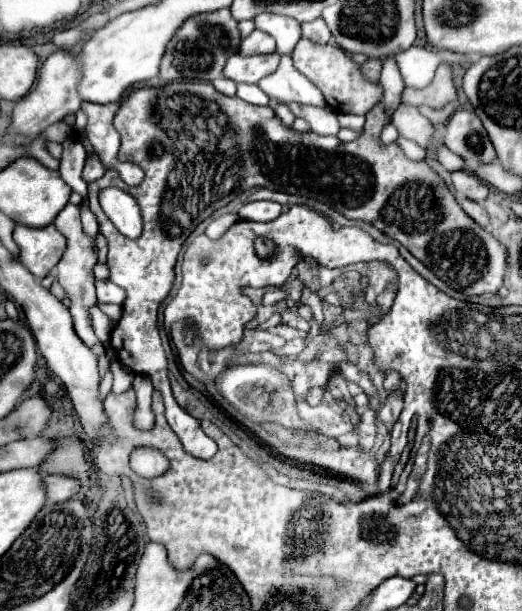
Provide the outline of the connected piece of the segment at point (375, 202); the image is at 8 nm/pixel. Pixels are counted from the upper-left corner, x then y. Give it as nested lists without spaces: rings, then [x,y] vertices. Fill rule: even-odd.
[[[174,82],[164,88],[142,88],[124,100],[114,116],[114,128],[118,130],[122,142],[118,160],[134,162],[144,170],[144,180],[138,186],[128,186],[116,170],[108,170],[106,176],[92,182],[88,186],[90,210],[100,222],[100,232],[108,240],[108,268],[110,280],[126,290],[126,300],[122,304],[122,318],[112,330],[112,348],[116,350],[116,358],[130,368],[134,374],[144,374],[152,380],[154,388],[162,394],[166,406],[166,420],[170,428],[178,434],[186,452],[198,458],[212,458],[216,454],[216,444],[202,432],[200,422],[192,418],[186,410],[178,406],[172,396],[168,382],[168,362],[164,350],[160,346],[160,334],[156,324],[158,306],[166,300],[174,284],[174,266],[178,252],[188,238],[188,234],[206,220],[212,212],[224,208],[234,200],[238,190],[250,188],[270,188],[286,194],[312,196],[320,202],[326,202],[338,214],[348,220],[362,220],[374,224],[378,230],[398,240],[404,248],[408,248],[424,266],[428,266],[440,280],[448,286],[464,292],[466,296],[480,296],[484,292],[496,292],[502,286],[504,270],[506,270],[506,248],[482,230],[470,216],[458,206],[444,180],[428,166],[428,162],[414,162],[404,156],[396,142],[382,144],[380,128],[390,124],[390,116],[384,110],[384,102],[378,102],[366,114],[364,132],[352,142],[340,142],[336,136],[320,136],[314,132],[298,132],[282,124],[282,120],[274,114],[270,106],[252,106],[240,98],[228,98],[210,82]],[[116,186],[130,192],[142,210],[144,230],[142,236],[130,240],[122,236],[114,224],[106,218],[98,204],[100,190]]]

